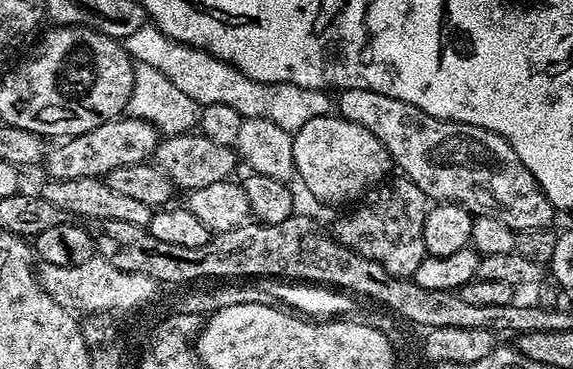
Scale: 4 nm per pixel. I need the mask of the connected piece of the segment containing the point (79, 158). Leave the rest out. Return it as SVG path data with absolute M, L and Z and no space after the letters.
M125 114L111 122L103 122L103 126L95 126L95 130L87 130L87 134L66 139L57 149L50 151L43 161L43 168L55 180L67 178L87 178L95 176L103 178L106 173L119 166L144 164L157 149L159 131L156 126Z

